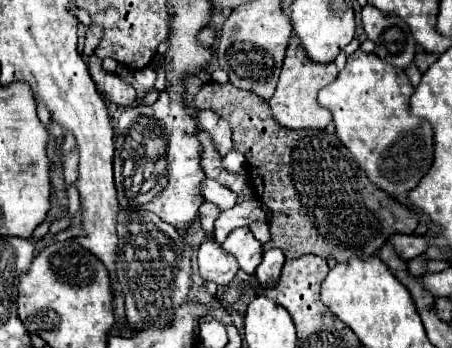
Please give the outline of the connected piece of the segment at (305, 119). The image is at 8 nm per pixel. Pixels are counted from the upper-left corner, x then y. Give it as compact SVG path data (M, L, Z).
M291 36L287 54L285 54L285 62L281 68L281 76L277 82L277 90L275 90L273 98L269 100L275 120L293 130L295 128L325 128L333 120L333 116L327 108L321 108L321 104L317 104L317 94L321 88L331 84L337 78L337 74L339 72L333 62L331 64L313 64L313 60L309 60L309 56L305 56L305 50L301 48L301 42L297 40L297 36Z

